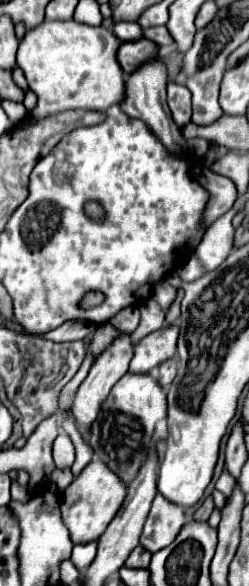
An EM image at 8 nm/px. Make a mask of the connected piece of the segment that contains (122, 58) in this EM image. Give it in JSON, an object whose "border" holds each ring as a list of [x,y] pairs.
{"border":[[[149,39],[121,43],[117,59],[119,59],[119,65],[123,67],[123,71],[127,75],[131,75],[141,65],[159,59],[159,47],[153,45],[153,41],[149,41]]]}

